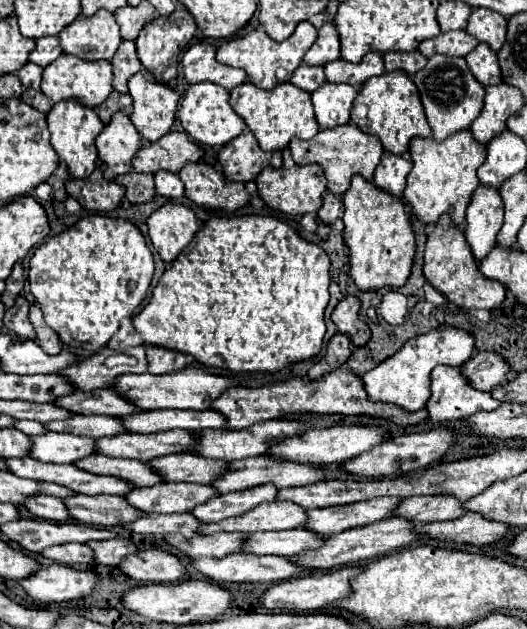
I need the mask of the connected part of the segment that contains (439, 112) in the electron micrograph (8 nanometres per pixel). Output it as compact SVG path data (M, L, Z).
M433 54L427 60L427 66L413 74L411 78L421 94L421 102L427 114L427 122L433 130L433 136L437 140L447 138L449 134L457 130L465 130L471 126L471 122L477 118L483 106L483 94L485 88L477 78L473 78L465 58L461 56L447 56L447 54Z

